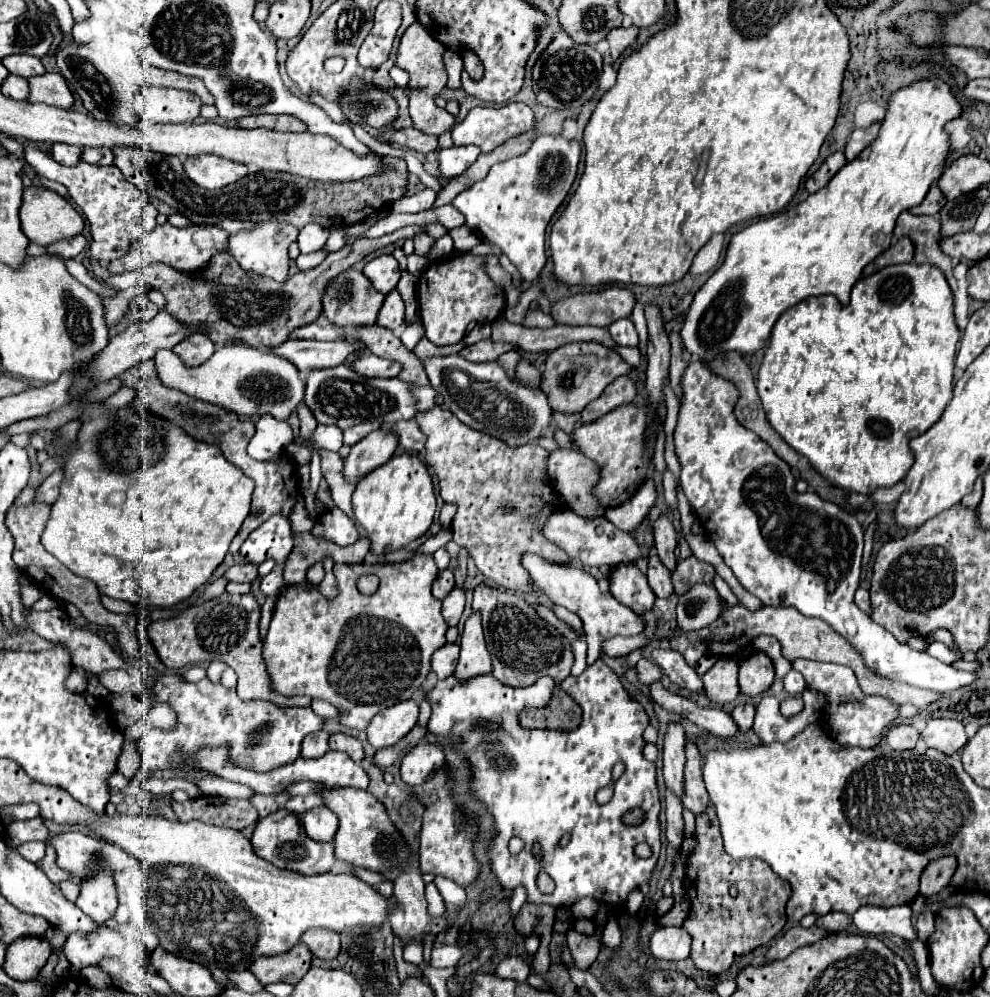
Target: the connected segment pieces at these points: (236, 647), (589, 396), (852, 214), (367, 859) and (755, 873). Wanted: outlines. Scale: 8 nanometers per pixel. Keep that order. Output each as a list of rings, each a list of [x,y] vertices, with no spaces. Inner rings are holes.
[[[223,593],[221,597],[203,603],[203,607],[191,607],[173,619],[161,619],[151,623],[147,633],[157,649],[159,659],[169,669],[181,669],[185,665],[213,659],[225,661],[231,669],[235,669],[239,677],[237,693],[241,699],[265,699],[273,701],[275,705],[309,707],[311,697],[281,697],[281,693],[273,693],[265,669],[265,659],[261,657],[263,649],[259,639],[259,615],[261,611],[253,595]]]
[[[581,341],[581,343],[567,343],[555,351],[549,353],[545,361],[545,371],[541,377],[541,389],[545,389],[545,395],[549,397],[549,405],[553,411],[571,415],[571,413],[581,413],[593,399],[597,399],[603,389],[617,377],[627,375],[631,371],[631,365],[625,363],[613,349],[595,343],[595,341]],[[595,357],[597,361],[595,361]],[[579,359],[577,363],[571,361]]]
[[[941,79],[921,81],[893,93],[877,141],[863,149],[853,163],[839,169],[821,191],[809,195],[795,211],[759,219],[731,237],[723,265],[695,293],[691,307],[685,311],[679,331],[683,347],[703,363],[711,363],[725,351],[751,355],[765,349],[779,315],[809,295],[835,295],[841,305],[847,305],[851,287],[863,267],[891,245],[899,213],[919,205],[931,183],[941,175],[941,165],[949,155],[949,135],[943,131],[943,125],[959,113],[957,99]]]
[[[335,787],[331,793],[325,793],[323,799],[325,805],[339,817],[339,831],[335,835],[335,859],[377,873],[387,873],[407,865],[411,847],[395,823],[389,819],[389,813],[379,799],[367,791],[353,787]]]
[[[709,805],[709,809],[697,817],[695,839],[697,839],[697,849],[689,857],[689,869],[683,879],[683,887],[685,887],[687,899],[691,903],[691,911],[689,911],[689,917],[683,923],[683,927],[693,937],[691,959],[693,959],[695,967],[701,971],[719,975],[731,967],[735,957],[749,953],[759,945],[769,943],[777,933],[781,933],[781,929],[787,923],[785,905],[791,897],[791,885],[785,879],[781,879],[777,873],[773,873],[769,869],[769,865],[765,865],[765,861],[761,861],[761,859],[735,861],[725,853],[725,847],[721,841],[721,829],[717,825],[717,815],[715,815],[713,805]],[[731,885],[737,887],[737,897],[731,897],[731,893],[729,893]]]

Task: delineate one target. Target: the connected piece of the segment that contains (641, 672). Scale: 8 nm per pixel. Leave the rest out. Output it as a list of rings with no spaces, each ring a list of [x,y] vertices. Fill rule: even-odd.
[[[641,659],[641,661],[637,663],[635,671],[637,671],[637,675],[639,675],[639,681],[645,683],[645,685],[661,679],[661,669],[659,669],[653,661],[649,661],[649,659]]]

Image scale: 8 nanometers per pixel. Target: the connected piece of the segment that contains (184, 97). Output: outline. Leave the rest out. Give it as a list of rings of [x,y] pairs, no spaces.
[[[151,87],[133,101],[135,115],[151,123],[191,123],[199,107],[201,99],[195,93],[159,87]]]

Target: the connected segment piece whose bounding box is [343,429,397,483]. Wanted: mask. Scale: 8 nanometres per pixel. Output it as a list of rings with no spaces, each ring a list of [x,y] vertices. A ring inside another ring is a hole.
[[[373,431],[361,443],[355,443],[345,457],[345,481],[357,483],[367,473],[387,463],[397,449],[397,437],[391,431]]]

